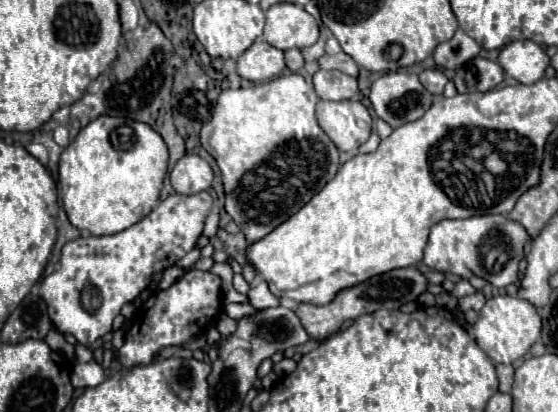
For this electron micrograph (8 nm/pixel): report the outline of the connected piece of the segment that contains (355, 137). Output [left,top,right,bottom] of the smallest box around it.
[317,100,373,152]

